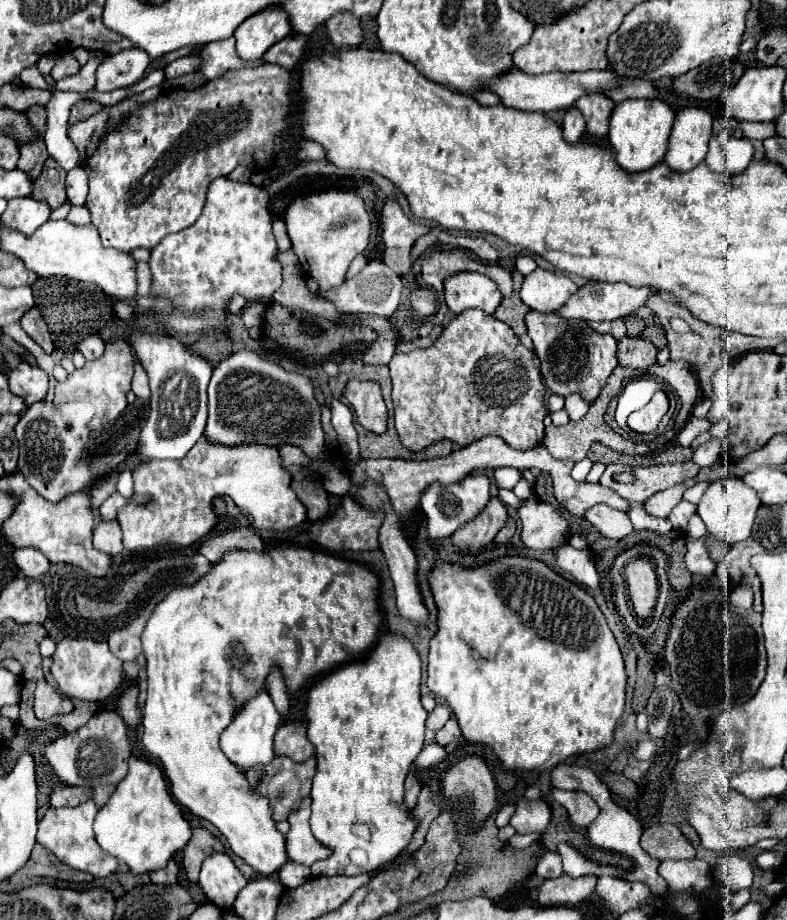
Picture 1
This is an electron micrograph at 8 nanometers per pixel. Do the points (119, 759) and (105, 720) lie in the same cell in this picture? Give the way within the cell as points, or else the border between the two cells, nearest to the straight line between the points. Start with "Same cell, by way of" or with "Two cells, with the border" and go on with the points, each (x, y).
Same cell, by way of (113, 738)

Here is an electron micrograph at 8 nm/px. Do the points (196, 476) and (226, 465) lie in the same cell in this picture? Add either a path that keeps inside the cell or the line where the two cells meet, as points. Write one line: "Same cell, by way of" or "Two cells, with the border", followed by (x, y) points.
Same cell, by way of (196, 473)

